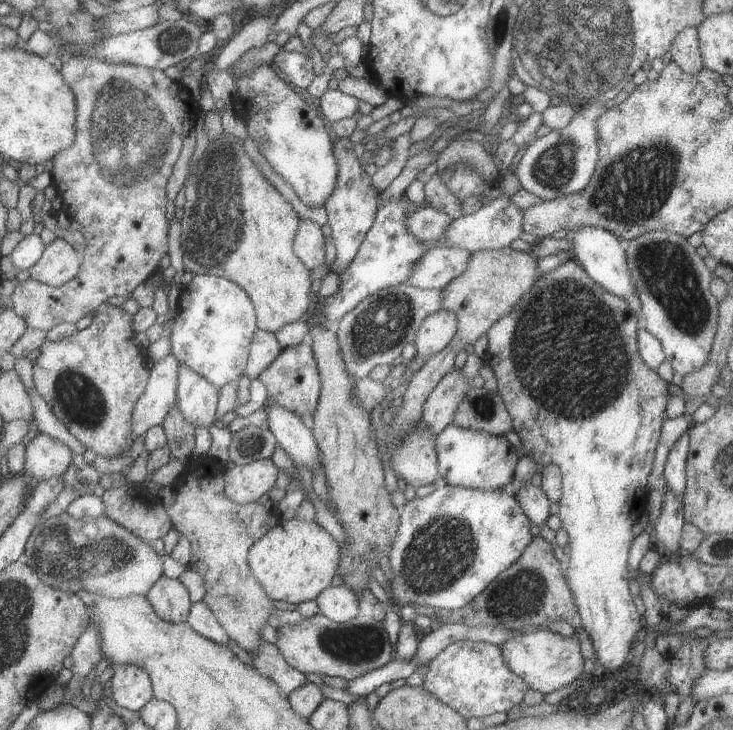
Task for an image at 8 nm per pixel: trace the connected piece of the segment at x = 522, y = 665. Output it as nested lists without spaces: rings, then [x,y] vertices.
[[[548,628],[530,630],[513,637],[499,648],[510,670],[519,675],[529,685],[529,689],[538,690],[544,697],[572,682],[579,681],[584,673],[585,657],[576,635],[561,636]]]

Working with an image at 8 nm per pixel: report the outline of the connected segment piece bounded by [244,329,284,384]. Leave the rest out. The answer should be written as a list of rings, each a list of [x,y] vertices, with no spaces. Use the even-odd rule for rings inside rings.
[[[257,329],[251,341],[249,358],[244,374],[253,382],[259,375],[283,352],[283,347],[278,343],[274,333]]]

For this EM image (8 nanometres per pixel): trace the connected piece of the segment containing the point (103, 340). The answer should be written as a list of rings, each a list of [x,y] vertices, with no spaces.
[[[103,303],[96,311],[92,324],[81,332],[62,338],[57,342],[45,341],[39,358],[34,362],[35,390],[50,405],[52,413],[62,422],[70,434],[100,457],[113,458],[124,455],[137,438],[133,432],[132,416],[140,396],[149,382],[149,371],[144,358],[134,344],[133,316],[121,306]]]

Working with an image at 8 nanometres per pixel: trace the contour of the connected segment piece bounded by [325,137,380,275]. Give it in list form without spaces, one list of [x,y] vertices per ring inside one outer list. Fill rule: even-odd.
[[[348,137],[334,138],[333,152],[338,162],[338,179],[335,192],[326,202],[328,225],[330,225],[333,243],[336,245],[337,256],[334,260],[333,272],[340,275],[358,255],[362,242],[375,222],[380,193],[371,182],[371,177],[365,172]]]

